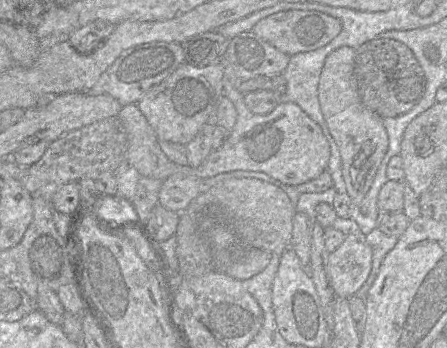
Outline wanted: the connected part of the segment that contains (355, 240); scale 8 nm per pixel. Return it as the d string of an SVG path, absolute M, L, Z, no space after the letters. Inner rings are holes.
M361 231L345 236L342 244L329 254L329 273L337 297L349 298L362 287L372 266L372 249Z

